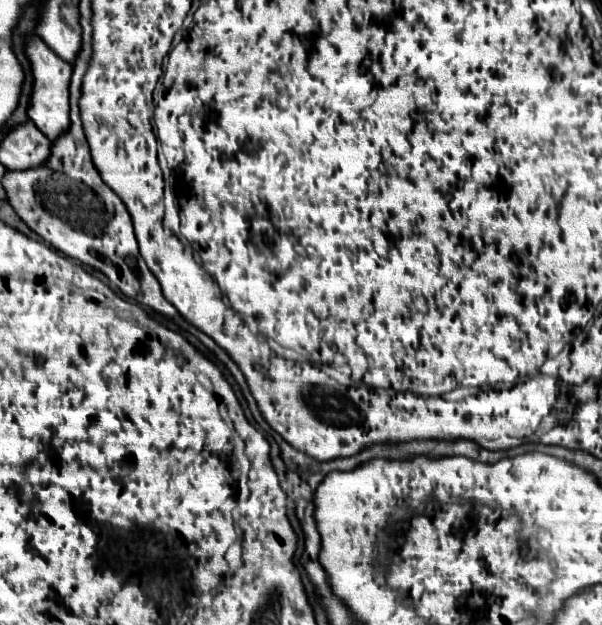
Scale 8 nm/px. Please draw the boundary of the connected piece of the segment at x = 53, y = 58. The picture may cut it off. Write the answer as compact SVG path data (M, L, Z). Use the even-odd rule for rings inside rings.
M28 36L26 44L24 44L24 54L30 62L32 68L32 94L30 94L30 104L28 104L28 118L36 124L36 128L48 136L48 138L56 138L58 134L62 134L62 130L66 130L66 126L70 126L70 118L68 118L68 86L70 86L70 74L72 74L72 64L62 62L62 58L58 58L40 38L36 36Z

